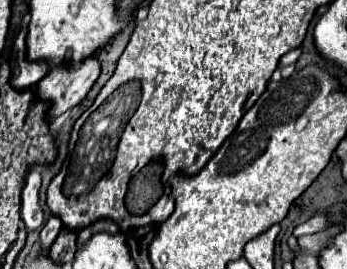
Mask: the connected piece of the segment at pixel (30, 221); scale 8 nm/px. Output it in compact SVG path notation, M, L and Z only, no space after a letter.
M29 169L21 193L21 217L27 229L39 229L43 225L43 209L39 207L39 187L41 187L41 175Z

